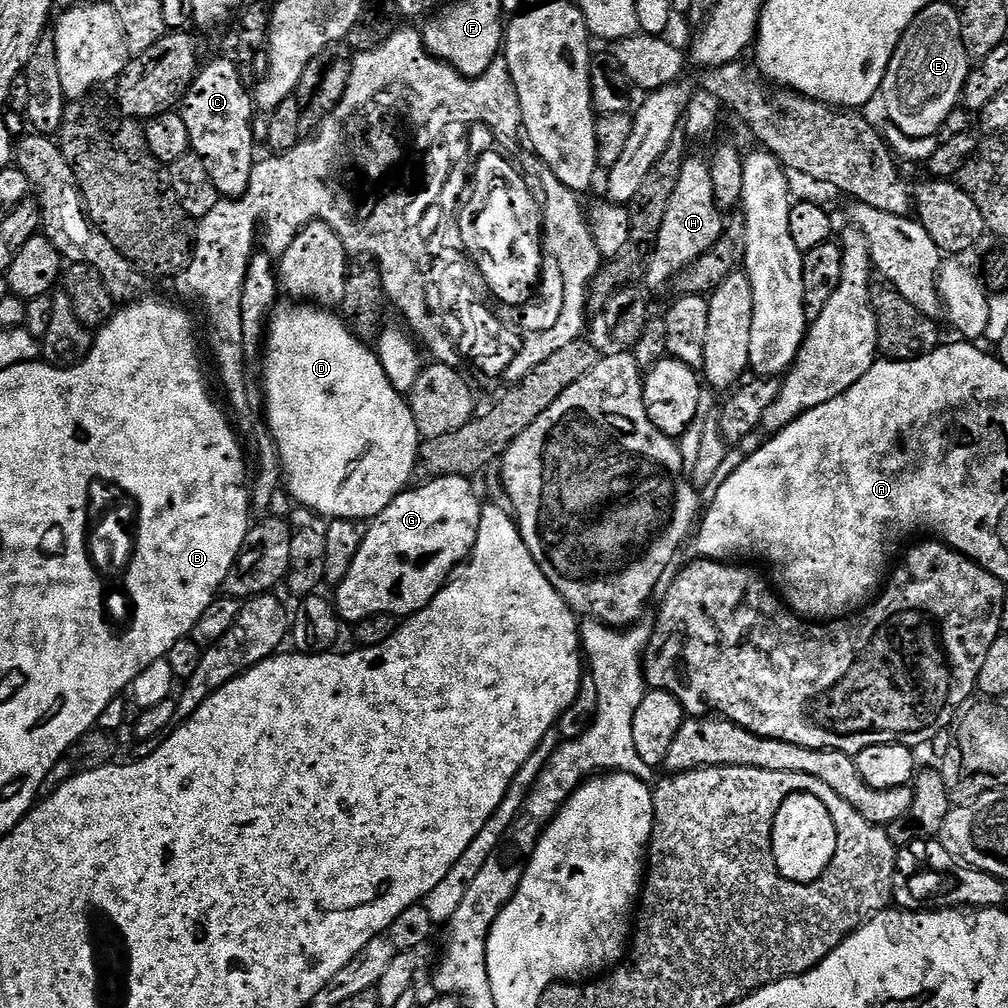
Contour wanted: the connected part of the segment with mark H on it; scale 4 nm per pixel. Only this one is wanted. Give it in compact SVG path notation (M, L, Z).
M685 159L682 174L678 174L678 186L670 194L670 206L666 206L666 218L662 218L662 230L658 230L656 244L644 266L642 284L645 289L664 288L673 283L676 275L690 262L694 262L724 233L725 217L722 209L716 204L712 170L707 159Z

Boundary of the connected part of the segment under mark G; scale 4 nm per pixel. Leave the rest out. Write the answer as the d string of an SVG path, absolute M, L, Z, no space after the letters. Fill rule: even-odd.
M439 476L437 480L421 483L417 492L401 492L386 510L376 515L368 525L366 542L362 542L362 550L358 550L346 578L334 588L334 603L341 621L355 622L383 612L407 618L421 612L440 593L476 547L482 501L476 497L472 483L466 476Z

